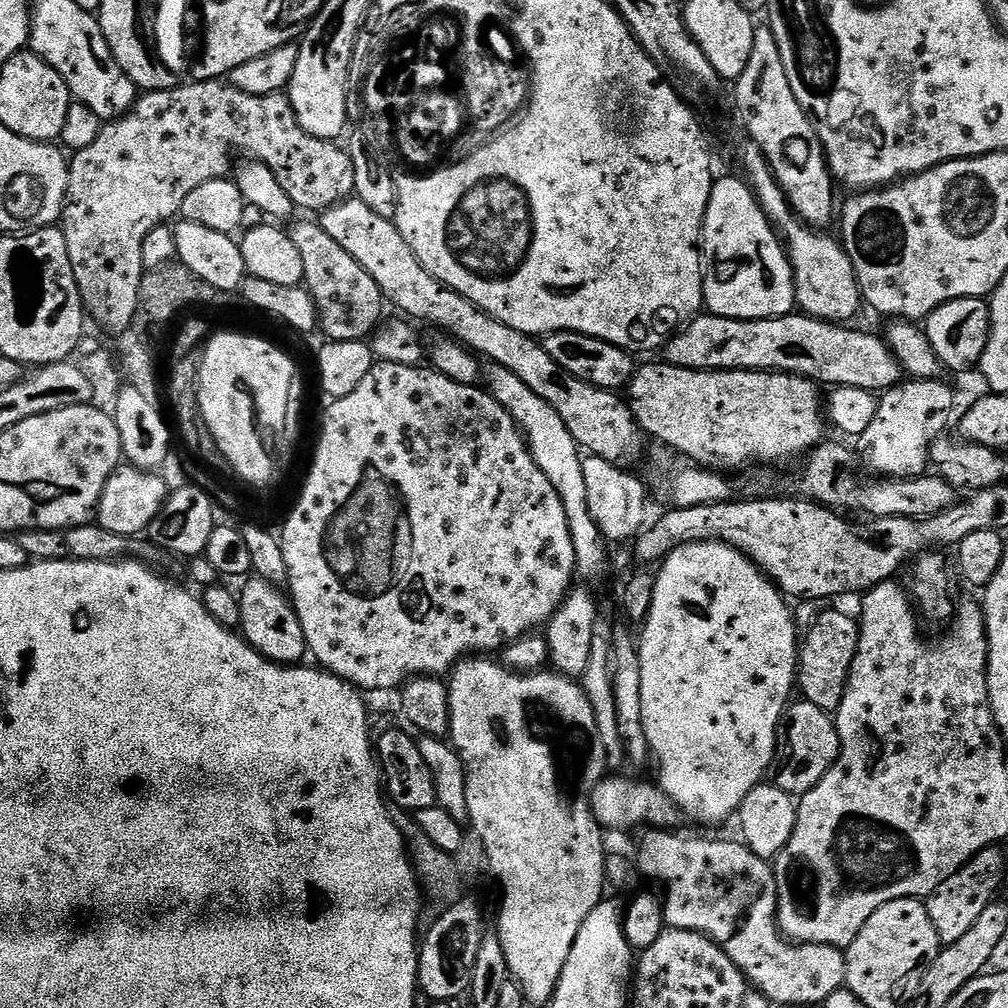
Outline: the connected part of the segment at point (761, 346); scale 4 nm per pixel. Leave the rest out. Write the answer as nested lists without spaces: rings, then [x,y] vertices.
[[[700,314],[688,321],[662,352],[663,359],[679,368],[697,370],[723,370],[726,372],[788,372],[791,376],[805,376],[815,380],[817,385],[857,388],[867,392],[883,394],[896,387],[902,380],[900,363],[879,335],[871,331],[855,332],[852,326],[840,322],[817,320],[807,314],[775,316],[769,320],[735,320],[725,316]]]

